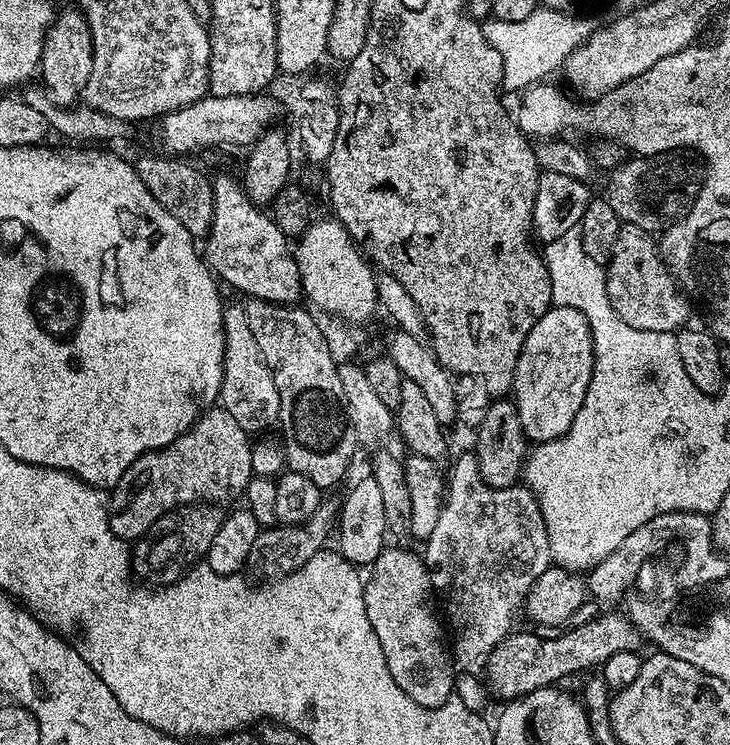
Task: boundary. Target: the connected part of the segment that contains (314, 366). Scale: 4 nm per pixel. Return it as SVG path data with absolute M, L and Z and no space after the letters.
M253 298L243 307L250 331L254 333L254 342L258 342L258 350L274 378L274 386L278 386L278 432L284 444L287 467L298 474L306 474L306 478L310 478L310 482L317 484L321 490L328 490L347 474L352 464L352 455L358 449L358 441L348 413L345 391L342 390L338 364L331 357L330 347L319 329L317 317L311 316L301 306L275 304Z

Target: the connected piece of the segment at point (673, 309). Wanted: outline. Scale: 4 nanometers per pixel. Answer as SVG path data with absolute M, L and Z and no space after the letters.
M621 223L618 242L614 242L604 277L610 306L614 306L614 314L618 314L626 326L634 326L634 330L675 333L689 323L688 300L684 297L687 295L664 265L659 243L638 226Z

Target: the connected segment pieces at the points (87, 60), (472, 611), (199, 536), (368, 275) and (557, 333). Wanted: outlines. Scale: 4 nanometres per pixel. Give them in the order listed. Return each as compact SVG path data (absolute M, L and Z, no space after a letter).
M76 6L66 9L65 12L57 11L44 39L44 49L38 69L39 79L44 79L42 81L44 91L54 104L75 105L81 99L93 66L94 46L90 38L90 26L83 12Z
M464 452L453 462L452 469L447 469L444 505L434 534L423 541L422 548L423 562L450 629L450 652L455 667L461 673L483 673L492 651L513 631L512 619L521 611L530 586L552 564L550 538L536 495L527 486L491 488L482 478L482 470L478 470L475 455Z
M184 504L173 511L168 511L162 518L156 519L150 530L135 541L132 554L133 573L143 583L153 587L164 587L180 580L188 569L205 559L210 544L223 522L224 512L219 505Z
M339 220L311 221L296 244L294 255L301 289L305 297L308 296L320 308L319 311L357 324L365 323L364 320L377 311L379 300L375 271L371 263L362 254L360 256L359 247Z
M553 306L538 318L518 354L511 390L518 418L522 418L522 430L529 441L545 444L570 430L592 381L595 357L592 331L582 312Z

